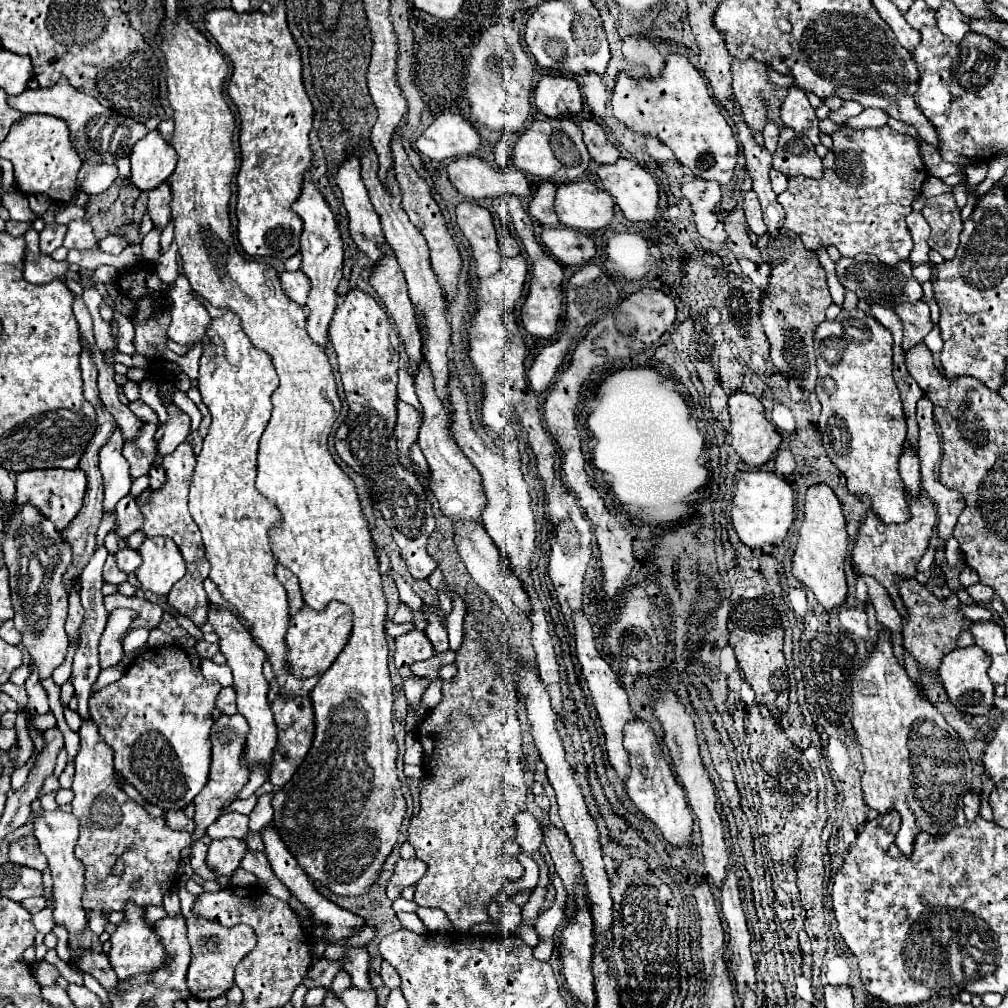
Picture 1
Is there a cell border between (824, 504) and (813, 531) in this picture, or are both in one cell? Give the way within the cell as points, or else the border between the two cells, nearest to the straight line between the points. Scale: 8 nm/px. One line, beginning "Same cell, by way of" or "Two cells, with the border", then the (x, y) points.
Same cell, by way of (824, 519)

